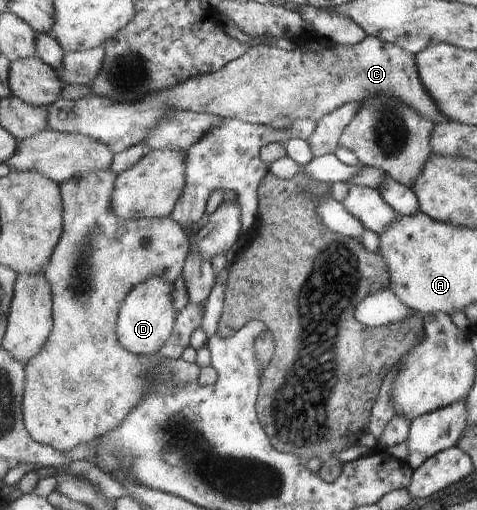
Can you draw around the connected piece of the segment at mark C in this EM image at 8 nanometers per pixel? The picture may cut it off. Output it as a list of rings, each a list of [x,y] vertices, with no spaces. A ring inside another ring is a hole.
[[[369,36],[356,46],[333,43],[330,49],[322,51],[312,47],[303,51],[300,44],[293,51],[286,51],[261,43],[217,73],[194,78],[138,101],[112,101],[94,94],[79,101],[61,98],[47,108],[48,130],[88,135],[106,143],[117,154],[146,142],[148,135],[174,109],[237,118],[252,124],[268,124],[280,117],[319,122],[342,105],[362,103],[374,95],[390,95],[437,124],[449,119],[422,85],[417,55]]]

